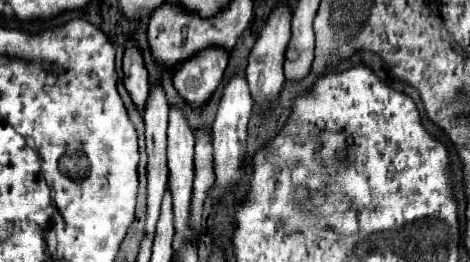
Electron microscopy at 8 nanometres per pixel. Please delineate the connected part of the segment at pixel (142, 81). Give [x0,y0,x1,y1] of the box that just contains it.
[124,41,150,113]

